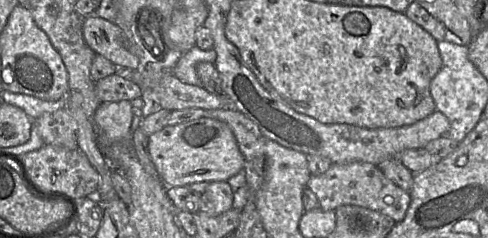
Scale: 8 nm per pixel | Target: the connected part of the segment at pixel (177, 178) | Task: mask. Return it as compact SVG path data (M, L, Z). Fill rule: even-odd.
M212 118L165 126L148 137L147 146L157 172L167 187L228 181L244 167L244 158L233 132L227 124Z

